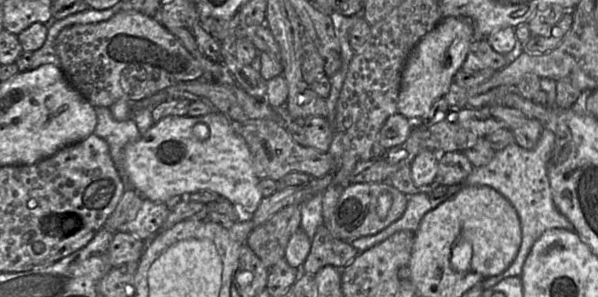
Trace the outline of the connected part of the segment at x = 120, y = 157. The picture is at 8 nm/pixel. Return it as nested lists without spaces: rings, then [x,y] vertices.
[[[96,107],[95,111],[97,124],[93,134],[107,142],[111,158],[124,183],[124,191],[134,190],[124,172],[124,148],[128,143],[136,141],[140,132],[132,118],[118,121],[108,107]]]

